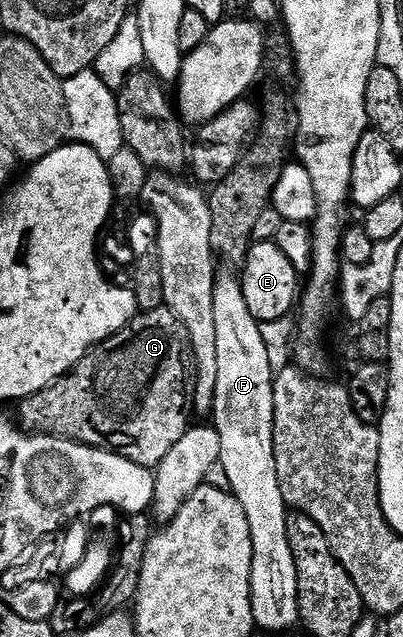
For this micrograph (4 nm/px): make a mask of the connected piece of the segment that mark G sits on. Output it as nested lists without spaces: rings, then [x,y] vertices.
[[[164,305],[136,314],[125,329],[101,341],[70,373],[22,400],[18,407],[24,432],[72,439],[87,447],[113,451],[137,465],[154,469],[192,426],[194,401],[195,358],[191,355],[189,333],[178,317]]]

